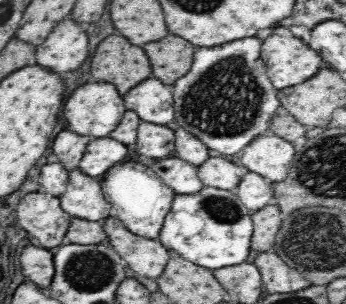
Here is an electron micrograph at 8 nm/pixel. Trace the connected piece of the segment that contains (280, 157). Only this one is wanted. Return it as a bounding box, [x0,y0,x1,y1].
[240,132,294,182]

